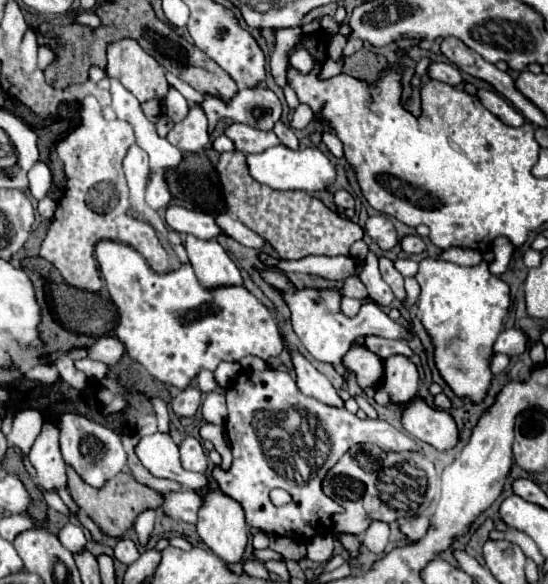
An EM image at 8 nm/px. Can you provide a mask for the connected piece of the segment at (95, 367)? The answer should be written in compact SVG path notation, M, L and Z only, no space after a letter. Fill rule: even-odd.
M84 358L84 360L76 360L74 366L82 372L88 374L88 378L106 378L106 372L108 372L108 366L102 364L102 362L94 362L90 358Z

